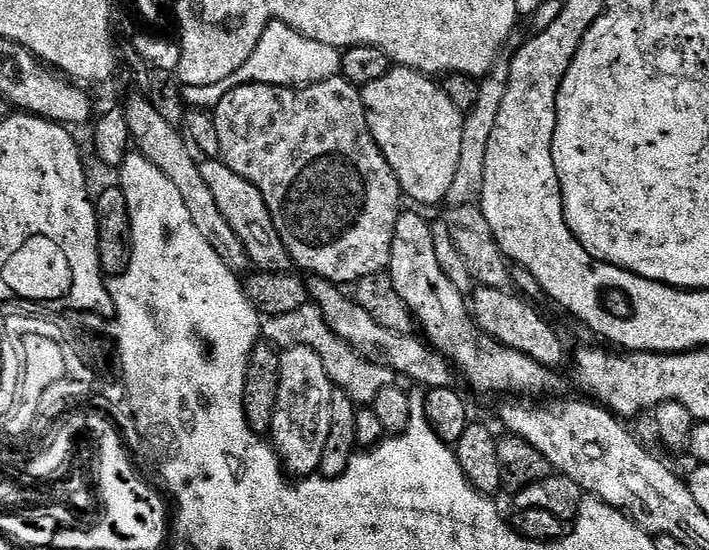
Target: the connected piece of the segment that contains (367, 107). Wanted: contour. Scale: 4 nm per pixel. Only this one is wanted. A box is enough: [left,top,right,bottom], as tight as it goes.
[362,67,465,204]

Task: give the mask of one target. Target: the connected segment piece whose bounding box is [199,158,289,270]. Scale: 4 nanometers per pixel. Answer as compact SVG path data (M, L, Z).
M219 158L201 159L199 166L202 170L202 178L206 178L206 186L210 186L210 190L214 194L214 202L218 202L218 208L222 210L222 214L243 242L251 263L253 265L261 264L264 267L261 269L272 270L275 269L272 268L275 264L280 264L283 260L287 261L288 252L280 241L280 235L274 226L272 215L258 186L254 186L250 182L246 182L246 178L234 174L234 170L230 170L230 166L226 166Z

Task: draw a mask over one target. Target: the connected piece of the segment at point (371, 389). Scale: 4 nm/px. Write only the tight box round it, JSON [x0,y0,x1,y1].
[262,306,394,406]

